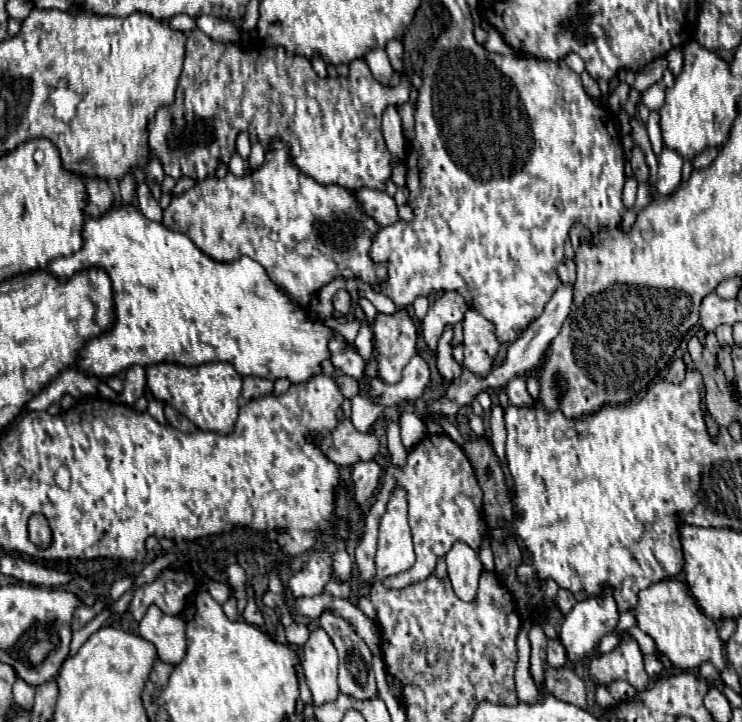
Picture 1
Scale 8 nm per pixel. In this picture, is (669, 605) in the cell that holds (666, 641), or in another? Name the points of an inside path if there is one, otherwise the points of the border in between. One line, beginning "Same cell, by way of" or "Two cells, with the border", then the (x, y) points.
Same cell, by way of (670, 640)

